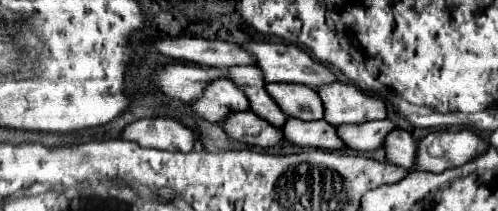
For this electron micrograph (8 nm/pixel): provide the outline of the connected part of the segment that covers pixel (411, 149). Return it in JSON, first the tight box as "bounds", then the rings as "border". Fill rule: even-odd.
{"bounds":[384,128,418,170],"border":[[[396,128],[386,136],[384,150],[386,150],[388,162],[394,162],[396,166],[402,166],[406,170],[412,170],[416,164],[418,140],[410,132]]]}

